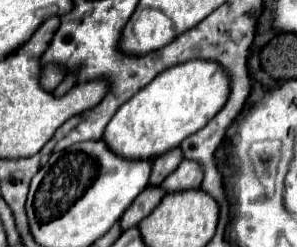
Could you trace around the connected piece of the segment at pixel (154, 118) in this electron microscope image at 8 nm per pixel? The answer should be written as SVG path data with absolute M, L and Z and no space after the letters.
M203 59L187 61L157 75L143 91L135 93L103 131L109 151L123 159L155 159L181 145L183 139L199 131L223 107L229 95L227 73L217 63Z

